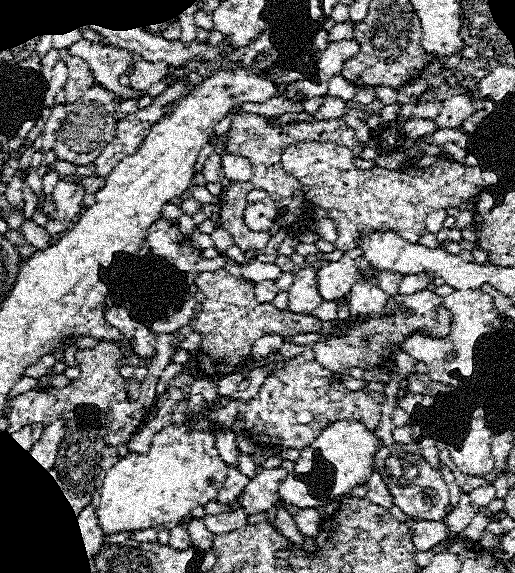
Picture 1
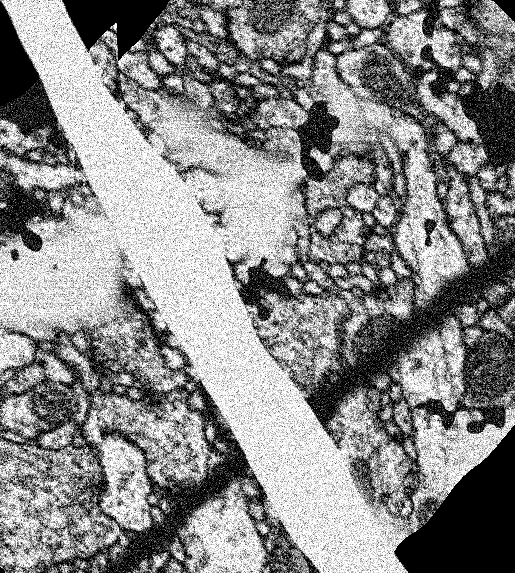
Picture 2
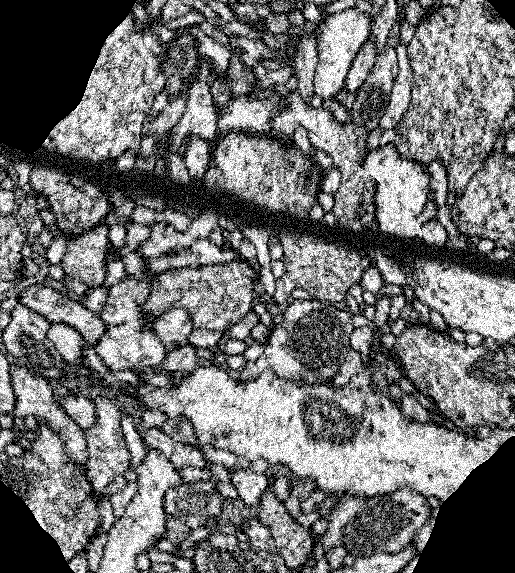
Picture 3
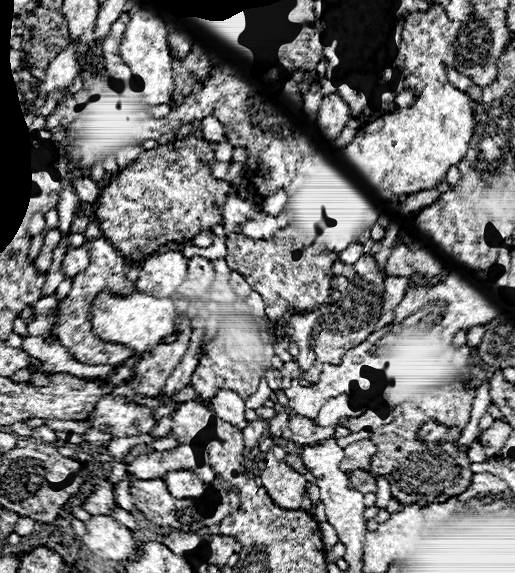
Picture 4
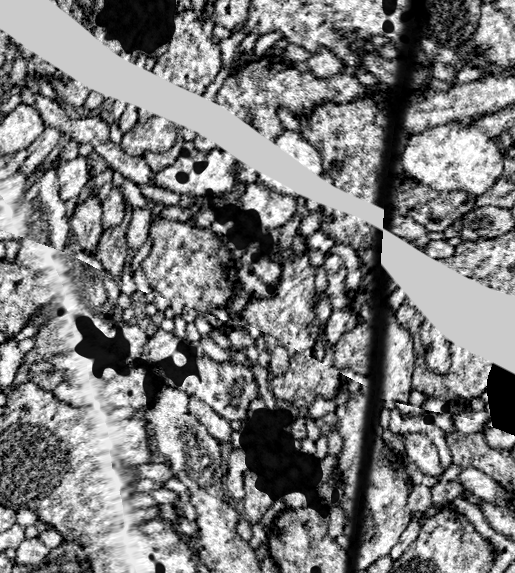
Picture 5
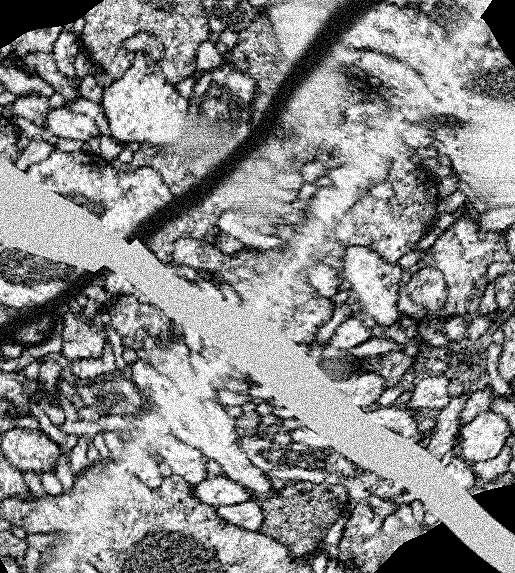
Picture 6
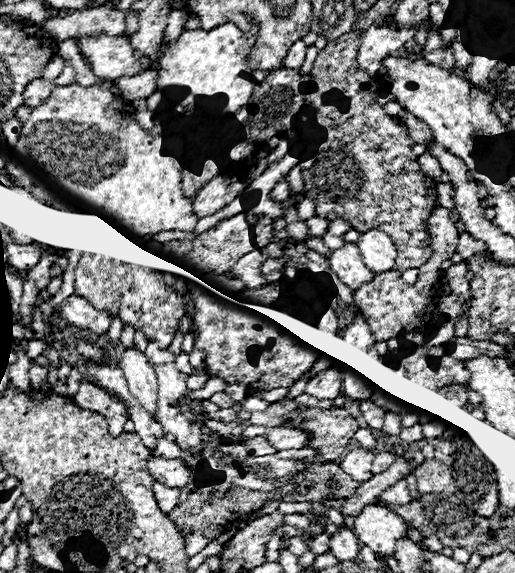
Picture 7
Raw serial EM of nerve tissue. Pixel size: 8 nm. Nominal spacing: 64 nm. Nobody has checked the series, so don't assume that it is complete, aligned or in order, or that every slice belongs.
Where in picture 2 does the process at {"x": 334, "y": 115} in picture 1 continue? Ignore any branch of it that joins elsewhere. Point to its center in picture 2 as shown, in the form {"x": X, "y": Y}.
{"x": 303, "y": 98}

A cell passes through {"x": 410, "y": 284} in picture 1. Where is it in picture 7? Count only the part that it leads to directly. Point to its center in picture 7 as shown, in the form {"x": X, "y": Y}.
{"x": 467, "y": 248}

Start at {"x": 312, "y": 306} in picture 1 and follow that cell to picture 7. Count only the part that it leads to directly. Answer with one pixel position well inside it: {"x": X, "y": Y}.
{"x": 348, "y": 263}

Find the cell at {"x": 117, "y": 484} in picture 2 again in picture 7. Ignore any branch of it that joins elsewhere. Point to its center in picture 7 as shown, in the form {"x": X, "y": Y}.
{"x": 212, "y": 66}

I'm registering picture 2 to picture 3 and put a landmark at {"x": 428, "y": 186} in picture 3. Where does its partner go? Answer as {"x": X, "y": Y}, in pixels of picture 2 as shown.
{"x": 127, "y": 535}

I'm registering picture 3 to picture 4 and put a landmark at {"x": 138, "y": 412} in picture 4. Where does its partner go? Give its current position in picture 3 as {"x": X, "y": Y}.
{"x": 103, "y": 263}

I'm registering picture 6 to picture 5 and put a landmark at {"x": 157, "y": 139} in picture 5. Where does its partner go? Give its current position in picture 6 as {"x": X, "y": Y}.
{"x": 424, "y": 293}

